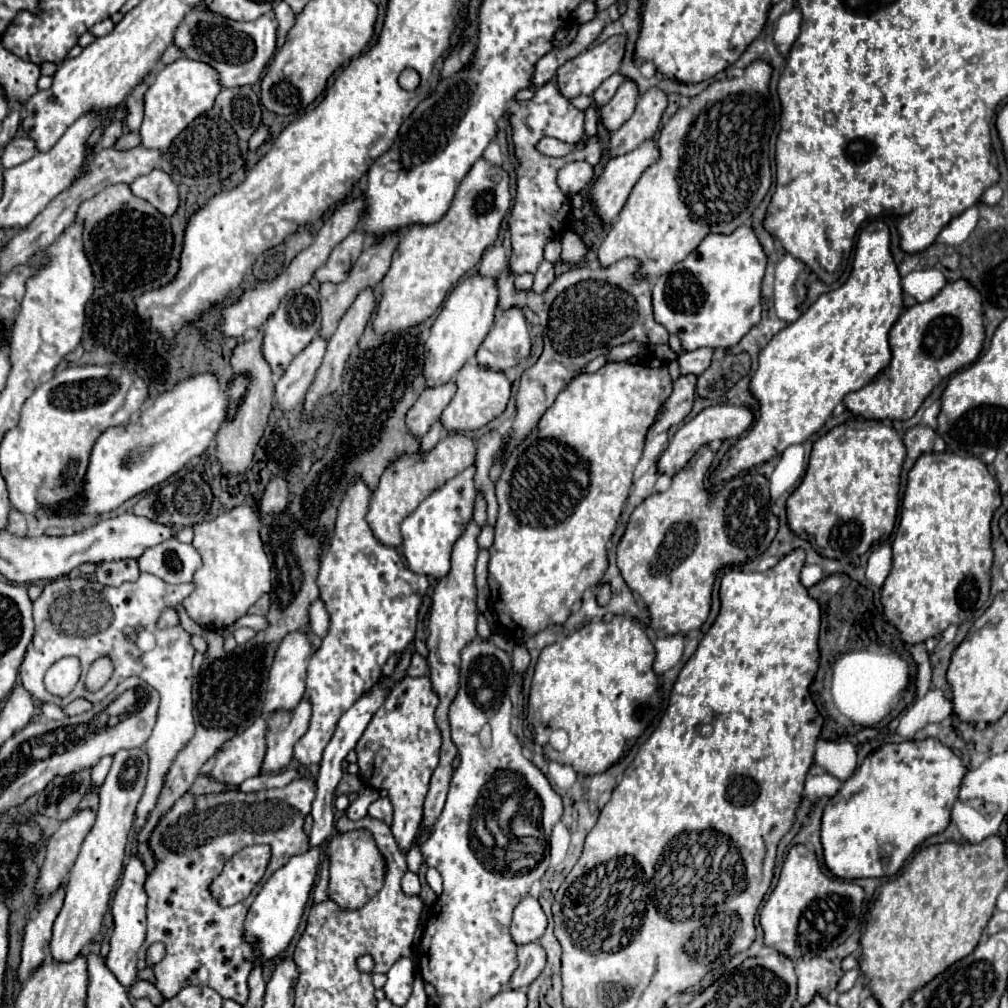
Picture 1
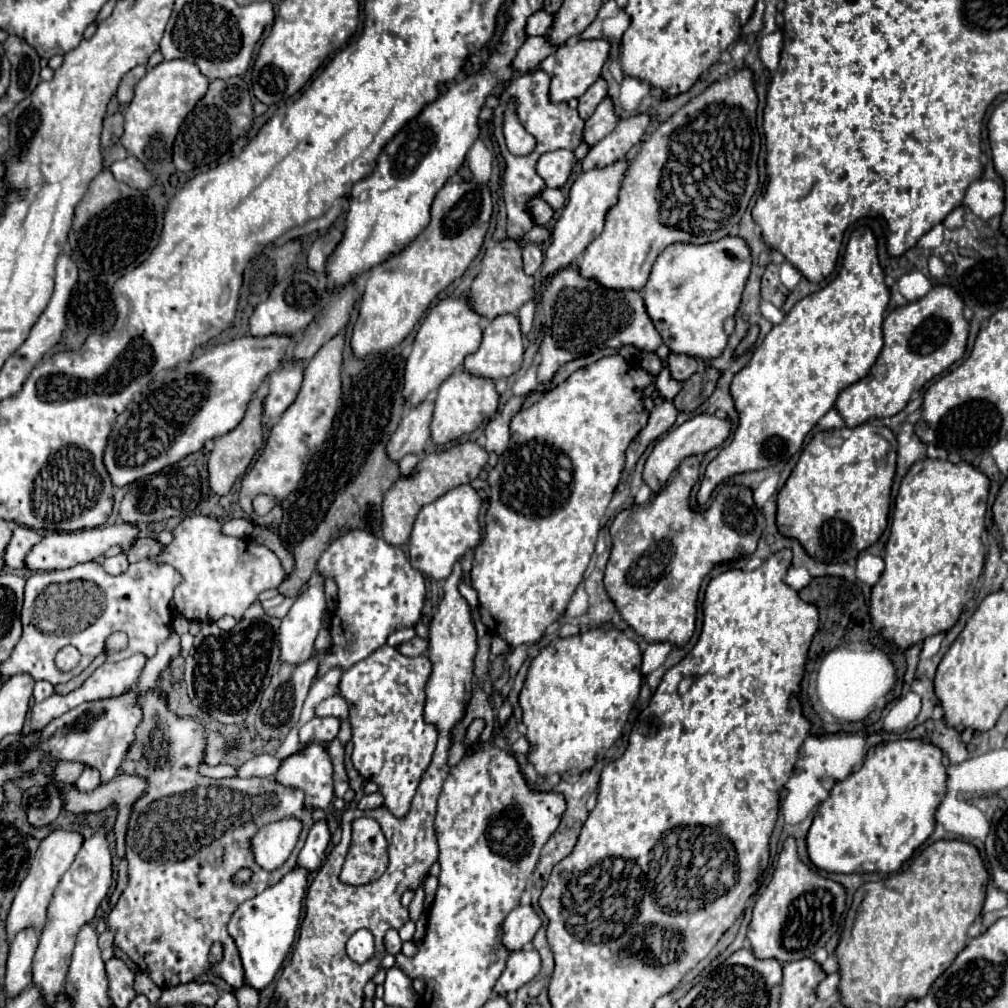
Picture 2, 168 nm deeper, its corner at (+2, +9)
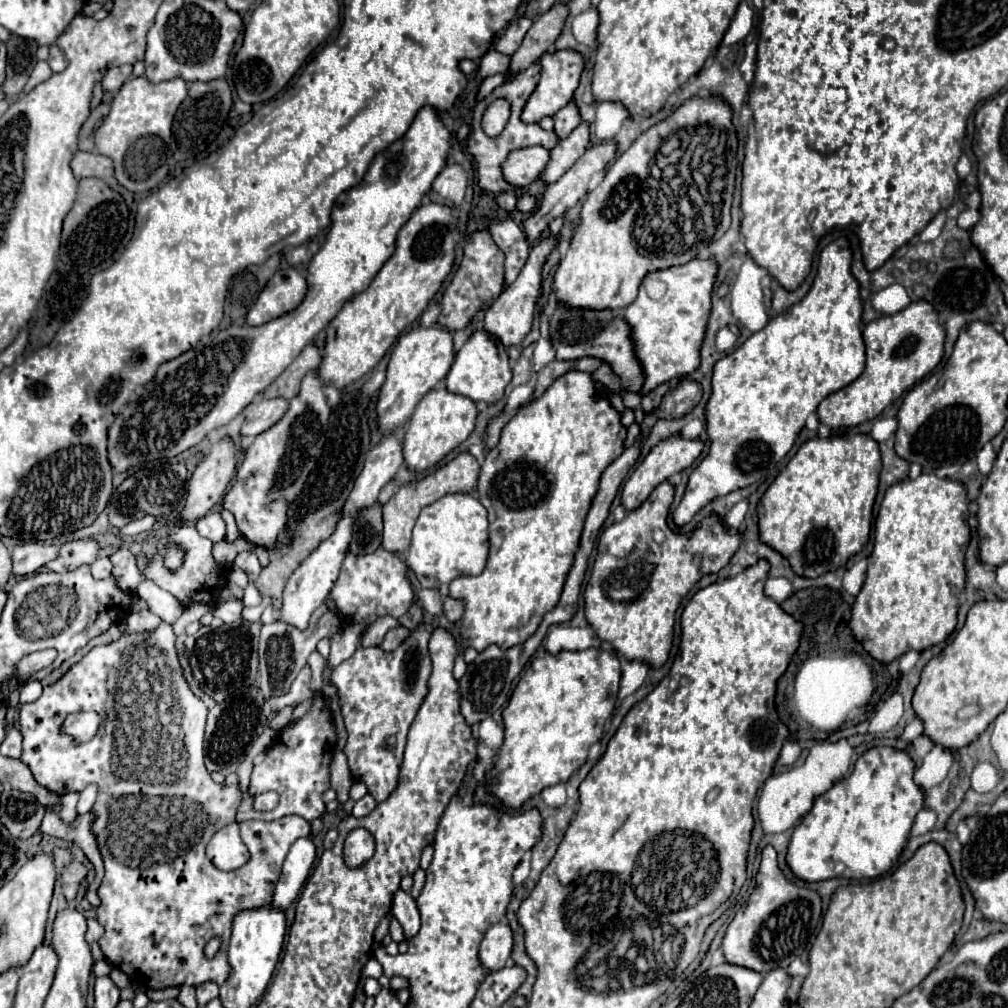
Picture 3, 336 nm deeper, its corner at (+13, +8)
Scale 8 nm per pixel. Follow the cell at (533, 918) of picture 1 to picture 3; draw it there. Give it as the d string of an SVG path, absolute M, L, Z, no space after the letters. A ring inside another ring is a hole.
M507 922L493 924L485 932L485 938L483 938L481 948L479 948L481 964L487 966L489 970L503 968L507 964L507 960L511 958L513 940L515 940L515 934Z

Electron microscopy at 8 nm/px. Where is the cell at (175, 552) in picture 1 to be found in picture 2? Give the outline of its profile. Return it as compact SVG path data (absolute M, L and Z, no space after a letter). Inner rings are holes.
M144 537L144 539L138 539L128 551L126 551L126 555L128 555L128 561L130 563L136 563L136 561L142 561L142 559L150 559L150 557L154 557L156 553L160 553L160 549L162 549L162 545L158 545L154 539L150 539L150 537Z

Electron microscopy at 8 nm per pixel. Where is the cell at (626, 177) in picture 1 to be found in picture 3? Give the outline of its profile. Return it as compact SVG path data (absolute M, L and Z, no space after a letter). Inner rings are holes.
M559 232L559 236L547 236L543 240L539 240L535 244L535 248L531 248L529 258L523 266L523 270L519 272L517 280L513 284L509 284L505 288L505 292L495 300L495 304L487 310L485 320L483 320L483 328L487 328L487 332L491 332L495 338L499 338L503 342L503 346L513 346L513 344L521 344L525 334L531 330L531 322L533 322L533 312L535 312L535 302L537 302L537 294L539 294L539 286L541 286L541 270L543 264L547 260L547 256L563 242L563 234Z

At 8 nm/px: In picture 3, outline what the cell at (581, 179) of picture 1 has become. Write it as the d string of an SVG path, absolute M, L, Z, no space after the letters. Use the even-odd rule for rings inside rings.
M529 146L509 154L503 172L507 182L515 186L529 186L541 178L541 172L549 164L549 150L543 146Z

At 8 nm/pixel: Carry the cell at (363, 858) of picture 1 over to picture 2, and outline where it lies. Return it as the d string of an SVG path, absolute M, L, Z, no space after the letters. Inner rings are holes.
M370 817L352 823L352 843L340 873L348 885L364 885L376 881L388 867L388 843L380 825Z

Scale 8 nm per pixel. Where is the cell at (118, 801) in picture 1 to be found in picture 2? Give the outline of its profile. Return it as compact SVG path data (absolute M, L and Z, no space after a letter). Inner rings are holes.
M96 831L88 841L84 841L72 867L66 871L54 893L54 901L48 907L48 923L42 929L40 943L32 961L32 985L40 989L46 1007L50 1007L56 1001L56 995L62 991L76 935L80 927L84 923L90 923L92 917L96 915L96 909L108 895L110 883L112 883L112 855L104 831Z

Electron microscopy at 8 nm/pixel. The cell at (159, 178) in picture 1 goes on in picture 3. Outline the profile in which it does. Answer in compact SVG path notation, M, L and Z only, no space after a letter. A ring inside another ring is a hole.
M77 152L71 162L71 168L77 178L95 176L103 178L105 182L113 178L113 160L97 152Z

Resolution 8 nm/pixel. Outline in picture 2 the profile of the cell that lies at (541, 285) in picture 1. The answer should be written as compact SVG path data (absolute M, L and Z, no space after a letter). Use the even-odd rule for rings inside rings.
M528 243L522 247L522 261L524 261L524 273L526 275L536 275L540 271L540 265L544 261L544 253L540 245Z

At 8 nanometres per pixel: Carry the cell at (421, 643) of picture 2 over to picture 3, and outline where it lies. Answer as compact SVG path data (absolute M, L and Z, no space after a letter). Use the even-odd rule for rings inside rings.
M399 626L399 628L395 628L395 630L391 630L391 632L387 632L387 636L385 636L385 640L383 640L383 644L381 644L381 648L383 650L387 650L387 652L393 652L405 638L409 638L409 630L407 628L403 628L403 626Z

